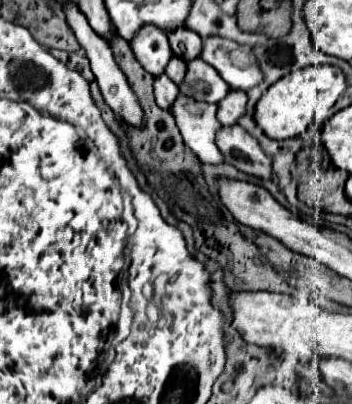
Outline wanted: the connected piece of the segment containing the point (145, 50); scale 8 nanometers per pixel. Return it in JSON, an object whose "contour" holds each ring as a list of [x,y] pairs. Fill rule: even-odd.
{"contour":[[[144,24],[138,30],[138,36],[134,36],[134,44],[130,44],[130,48],[142,68],[152,76],[164,74],[168,60],[174,56],[166,32],[162,32],[162,28],[154,28],[154,24]]]}

